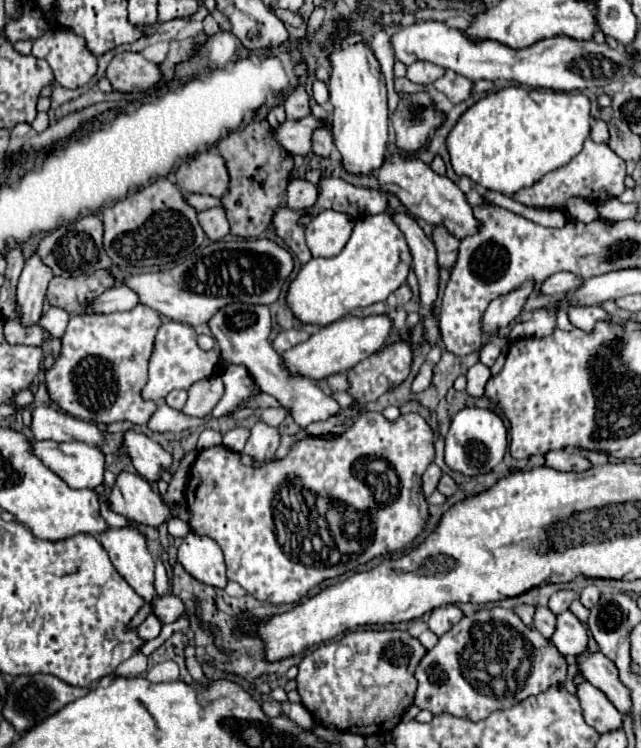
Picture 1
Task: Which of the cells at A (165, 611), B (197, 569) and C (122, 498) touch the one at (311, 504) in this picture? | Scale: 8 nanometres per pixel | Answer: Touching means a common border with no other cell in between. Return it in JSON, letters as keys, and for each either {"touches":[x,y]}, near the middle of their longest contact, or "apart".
{"A":"apart","B":{"touches":[217,545]},"C":{"touches":[188,512]}}

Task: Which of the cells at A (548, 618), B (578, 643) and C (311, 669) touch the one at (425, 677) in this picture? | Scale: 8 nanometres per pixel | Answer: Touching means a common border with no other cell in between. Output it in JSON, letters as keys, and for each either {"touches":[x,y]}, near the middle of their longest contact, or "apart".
{"A":{"touches":[539,632]},"B":{"touches":[555,647]},"C":{"touches":[415,676]}}

